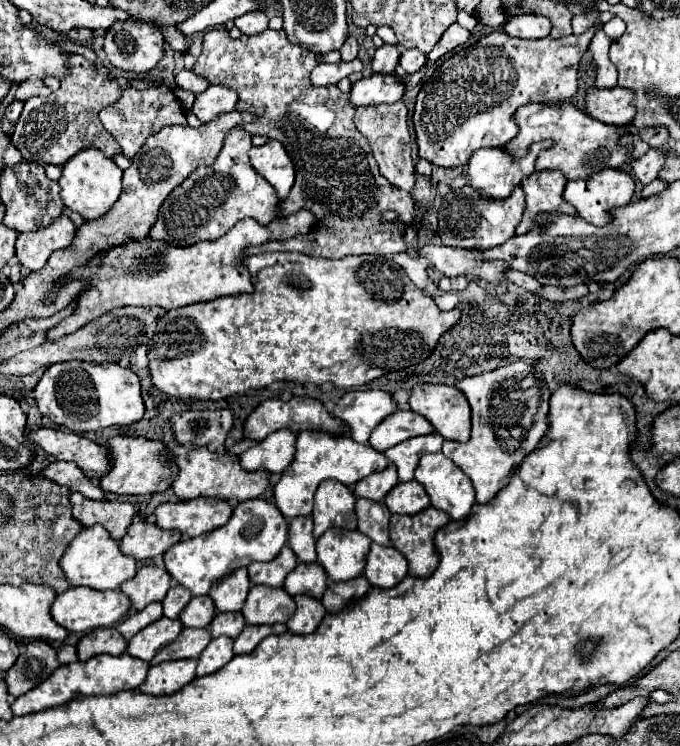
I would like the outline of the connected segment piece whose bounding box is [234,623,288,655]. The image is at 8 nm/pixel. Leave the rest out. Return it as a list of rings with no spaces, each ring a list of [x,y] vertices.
[[[276,623],[276,625],[246,625],[244,631],[234,639],[234,653],[252,653],[254,647],[268,635],[280,635],[286,633],[286,625],[284,623]]]

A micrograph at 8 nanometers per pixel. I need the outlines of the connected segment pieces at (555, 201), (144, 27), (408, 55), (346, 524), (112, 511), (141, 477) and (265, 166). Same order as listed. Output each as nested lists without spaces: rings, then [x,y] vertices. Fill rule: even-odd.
[[[540,171],[524,179],[522,189],[526,193],[526,209],[524,209],[522,223],[516,229],[516,235],[534,229],[538,215],[546,215],[546,213],[576,215],[574,207],[570,207],[562,199],[564,187],[566,187],[566,177],[562,177],[560,171]]]
[[[114,21],[104,35],[104,51],[114,67],[144,75],[162,59],[164,37],[146,21]]]
[[[406,49],[400,57],[400,67],[406,71],[406,73],[416,73],[426,61],[426,55],[418,49]]]
[[[322,481],[314,495],[314,537],[318,539],[330,527],[356,529],[354,503],[356,497],[350,487],[340,481]]]
[[[72,493],[70,501],[72,515],[78,523],[82,523],[84,527],[100,523],[110,531],[116,541],[126,535],[126,529],[136,515],[134,505],[128,501],[92,501],[80,493]]]
[[[112,437],[108,439],[108,447],[112,455],[112,469],[100,479],[104,491],[118,495],[150,495],[172,487],[178,467],[166,449],[166,443],[144,437]]]
[[[268,141],[266,145],[262,147],[252,147],[250,149],[250,163],[252,167],[276,189],[276,195],[278,195],[278,201],[284,201],[292,189],[292,183],[294,183],[294,165],[288,157],[288,153],[284,151],[282,143],[280,141]]]

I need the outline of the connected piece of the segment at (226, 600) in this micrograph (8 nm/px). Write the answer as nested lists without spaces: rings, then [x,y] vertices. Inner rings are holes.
[[[242,567],[228,575],[226,579],[214,583],[214,587],[210,589],[210,597],[218,611],[240,611],[248,591],[250,591],[248,571],[246,567]]]

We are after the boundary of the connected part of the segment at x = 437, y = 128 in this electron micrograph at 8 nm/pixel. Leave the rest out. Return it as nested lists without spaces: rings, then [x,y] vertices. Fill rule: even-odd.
[[[596,27],[586,33],[568,35],[566,39],[514,39],[504,31],[494,31],[482,37],[476,45],[466,49],[464,59],[456,59],[456,51],[440,61],[434,73],[424,81],[414,109],[414,129],[418,141],[418,155],[426,157],[432,165],[440,167],[458,167],[466,165],[474,151],[484,147],[504,147],[510,137],[518,133],[516,123],[512,121],[514,111],[526,103],[558,103],[568,101],[576,95],[578,89],[578,65],[586,53],[590,39]]]

